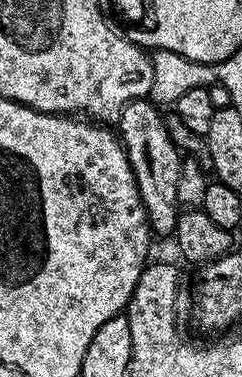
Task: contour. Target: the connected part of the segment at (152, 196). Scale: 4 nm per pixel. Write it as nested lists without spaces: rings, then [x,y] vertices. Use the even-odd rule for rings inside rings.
[[[146,97],[131,101],[115,124],[119,138],[129,158],[137,188],[149,218],[149,229],[154,236],[172,236],[177,229],[177,217],[181,202],[179,201],[179,177],[183,154],[177,148],[165,119],[161,116],[162,108]]]

